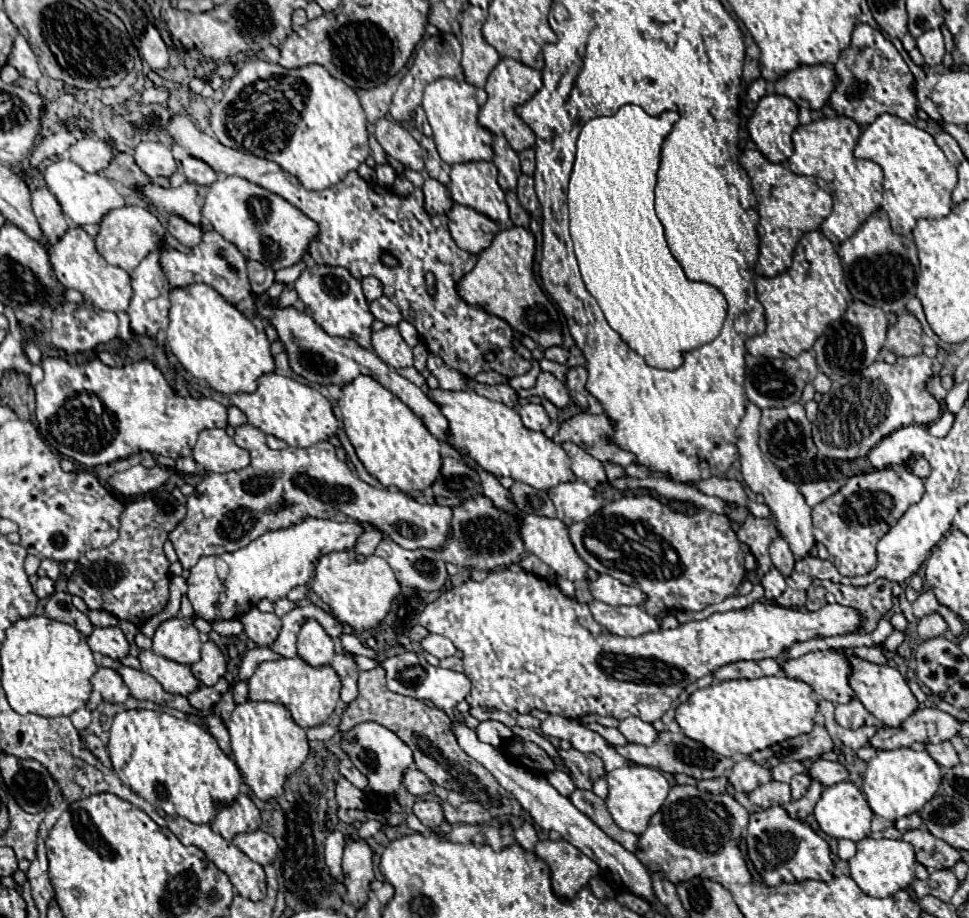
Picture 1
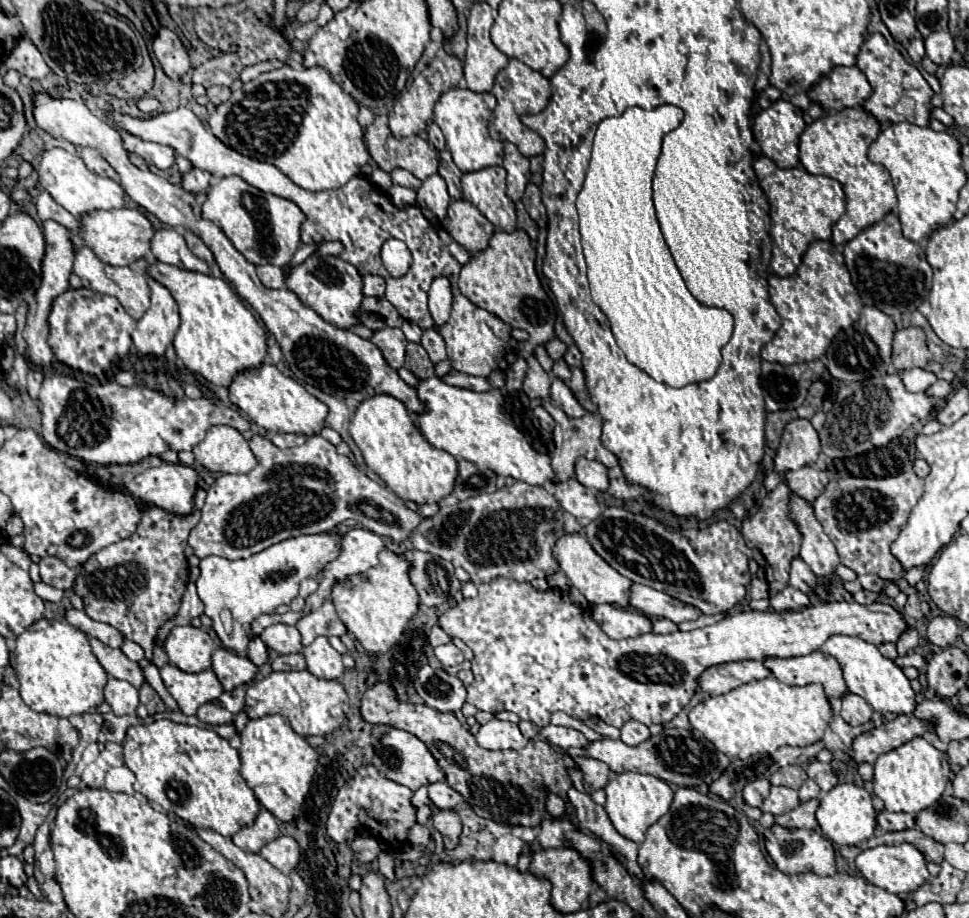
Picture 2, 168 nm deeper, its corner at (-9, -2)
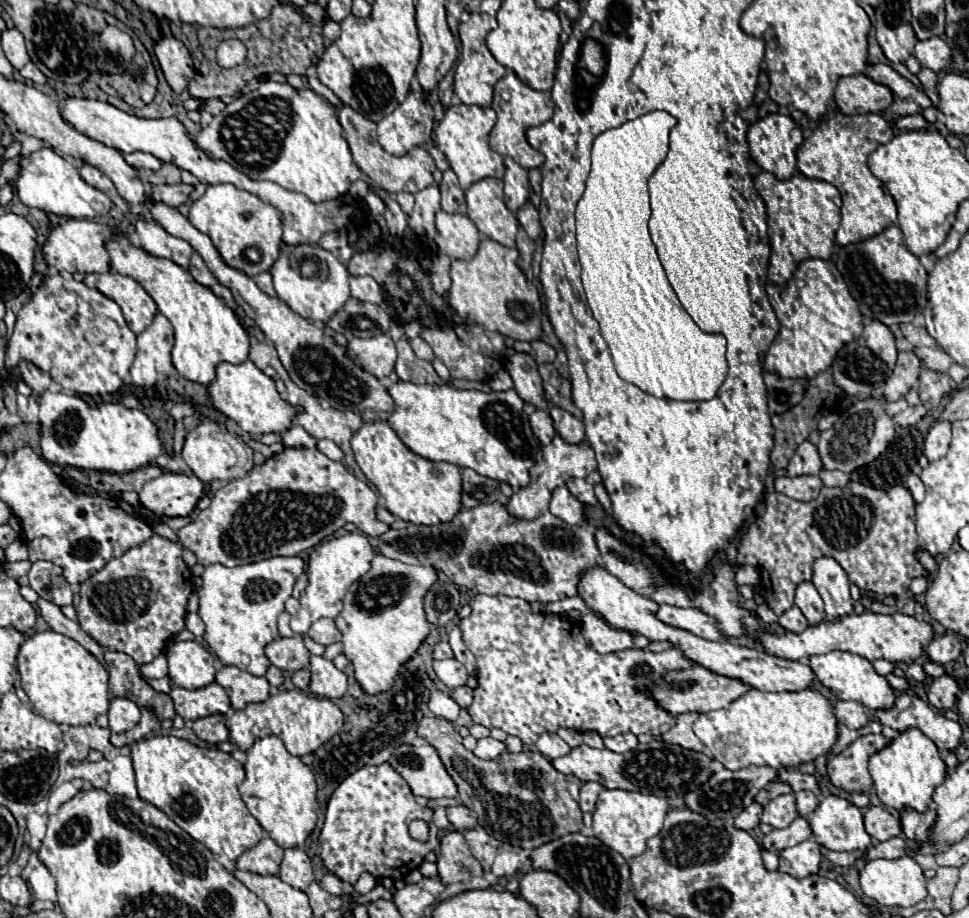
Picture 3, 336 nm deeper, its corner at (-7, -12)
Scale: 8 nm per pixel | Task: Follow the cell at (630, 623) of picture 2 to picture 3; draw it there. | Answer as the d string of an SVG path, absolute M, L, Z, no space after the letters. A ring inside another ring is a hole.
M585 609L581 619L581 633L591 649L597 653L615 653L633 647L633 637L627 631L611 627L603 617Z

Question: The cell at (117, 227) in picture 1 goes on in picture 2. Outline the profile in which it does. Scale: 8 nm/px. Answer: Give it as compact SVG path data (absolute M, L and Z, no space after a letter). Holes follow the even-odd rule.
M123 207L123 209L101 211L101 213L93 213L93 217L81 217L79 221L81 221L81 231L75 233L75 237L73 237L75 247L83 247L83 245L91 247L95 251L95 255L109 265L125 267L125 265L133 265L149 255L155 229L153 229L151 221L147 219L147 215L143 215L137 209Z

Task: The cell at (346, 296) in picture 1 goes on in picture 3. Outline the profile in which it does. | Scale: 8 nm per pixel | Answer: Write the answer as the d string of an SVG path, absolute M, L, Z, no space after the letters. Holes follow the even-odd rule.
M281 243L279 251L281 253L277 261L269 269L277 297L305 319L315 319L323 323L331 319L331 315L335 315L351 295L347 267L331 251L321 249L317 245Z

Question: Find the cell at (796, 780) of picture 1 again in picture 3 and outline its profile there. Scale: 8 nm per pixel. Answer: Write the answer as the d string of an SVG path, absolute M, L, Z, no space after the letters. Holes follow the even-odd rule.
M799 791L795 793L795 797L797 797L797 811L801 817L809 817L819 805L819 797L813 795L811 791Z

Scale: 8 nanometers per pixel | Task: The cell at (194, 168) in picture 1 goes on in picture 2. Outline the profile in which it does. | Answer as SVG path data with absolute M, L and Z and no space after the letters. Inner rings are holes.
M191 169L187 175L183 175L183 189L189 193L203 193L211 185L211 173L203 169Z

